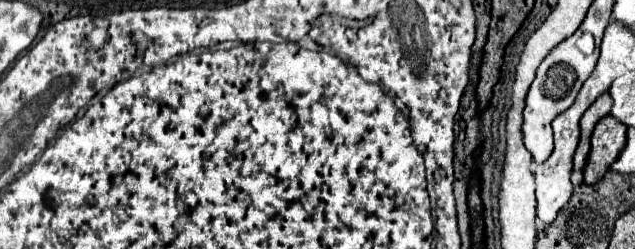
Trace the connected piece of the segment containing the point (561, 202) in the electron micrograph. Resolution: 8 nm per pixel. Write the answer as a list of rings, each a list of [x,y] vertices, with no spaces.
[[[578,93],[576,101],[570,105],[570,109],[566,109],[564,113],[560,113],[554,121],[552,121],[552,129],[554,129],[554,153],[548,157],[546,163],[538,165],[536,169],[536,199],[538,199],[538,221],[542,227],[550,225],[556,217],[556,213],[568,203],[570,195],[572,195],[572,161],[574,161],[574,151],[578,147],[578,139],[580,139],[580,117],[582,113],[596,101],[598,95],[588,95],[588,93]]]

